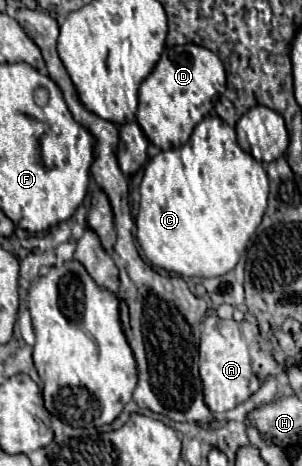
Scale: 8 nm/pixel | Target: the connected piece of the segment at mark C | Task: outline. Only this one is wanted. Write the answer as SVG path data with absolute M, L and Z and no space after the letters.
M205 116L185 146L159 152L147 162L135 218L137 243L149 263L167 272L199 278L223 276L235 268L249 238L257 230L267 208L267 194L267 172L261 162L239 148L235 128L219 120L219 116Z

